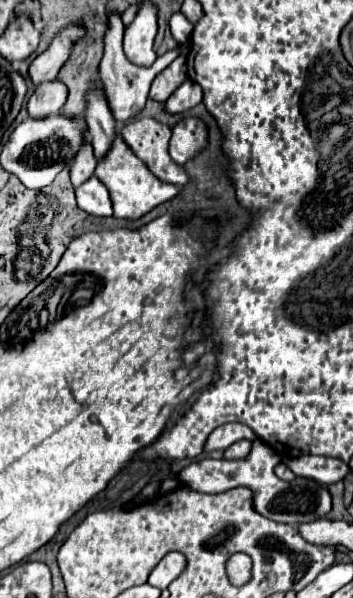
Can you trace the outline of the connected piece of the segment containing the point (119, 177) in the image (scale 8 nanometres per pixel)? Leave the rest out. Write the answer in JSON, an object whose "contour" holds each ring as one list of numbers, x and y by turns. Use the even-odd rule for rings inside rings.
{"contour":[[118,135,112,149,108,151,106,159,98,161,96,167,96,177,106,185,106,189,110,191,110,199,112,199,112,207,114,207,114,217,116,219,126,219,126,221,134,221,140,219,142,215,146,215,148,211,152,211,154,207,158,207,160,203,166,203,170,199,174,199,180,189,176,185,164,183,158,177,154,177,144,161,140,161,122,141,122,137]]}

